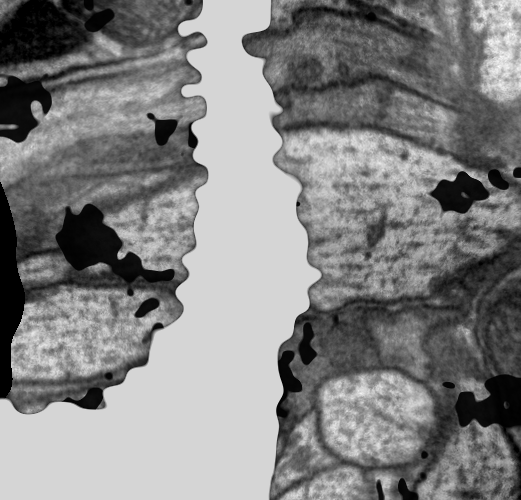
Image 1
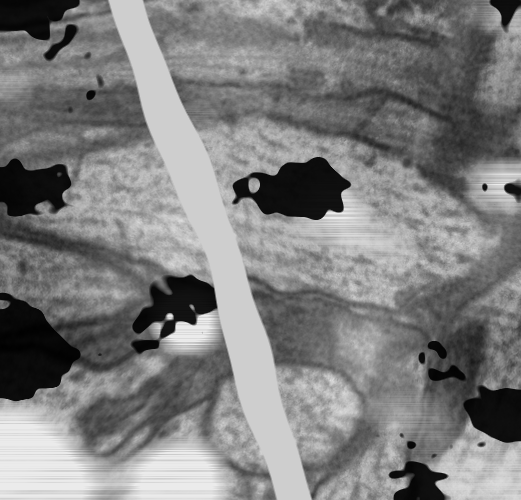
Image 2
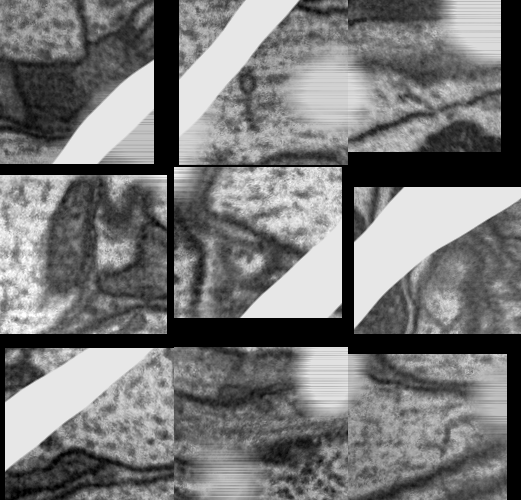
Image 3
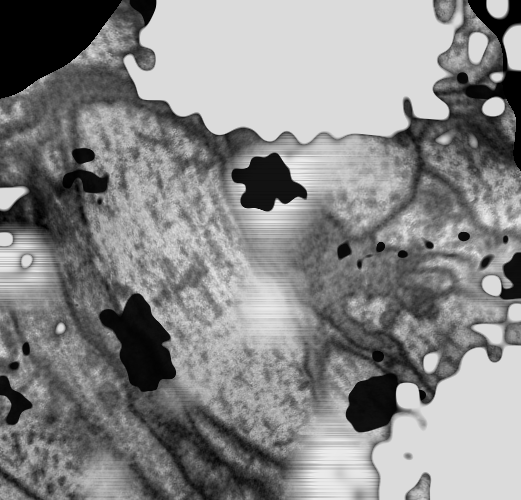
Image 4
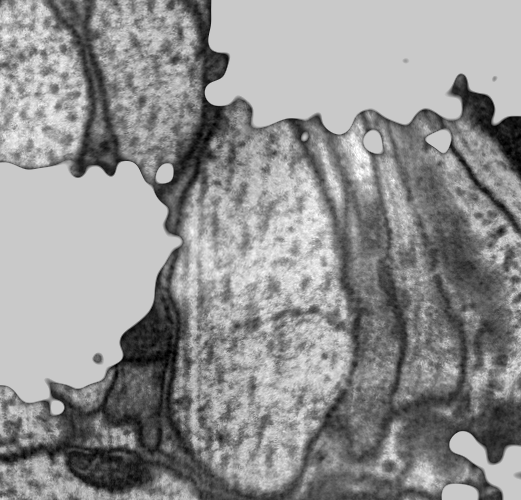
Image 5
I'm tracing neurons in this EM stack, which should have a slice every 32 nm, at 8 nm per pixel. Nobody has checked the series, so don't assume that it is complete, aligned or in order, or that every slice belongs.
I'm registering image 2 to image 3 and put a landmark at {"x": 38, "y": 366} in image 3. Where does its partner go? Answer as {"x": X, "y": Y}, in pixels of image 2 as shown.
{"x": 79, "y": 432}

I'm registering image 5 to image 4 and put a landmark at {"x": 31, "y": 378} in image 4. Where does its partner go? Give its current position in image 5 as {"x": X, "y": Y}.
{"x": 471, "y": 307}

